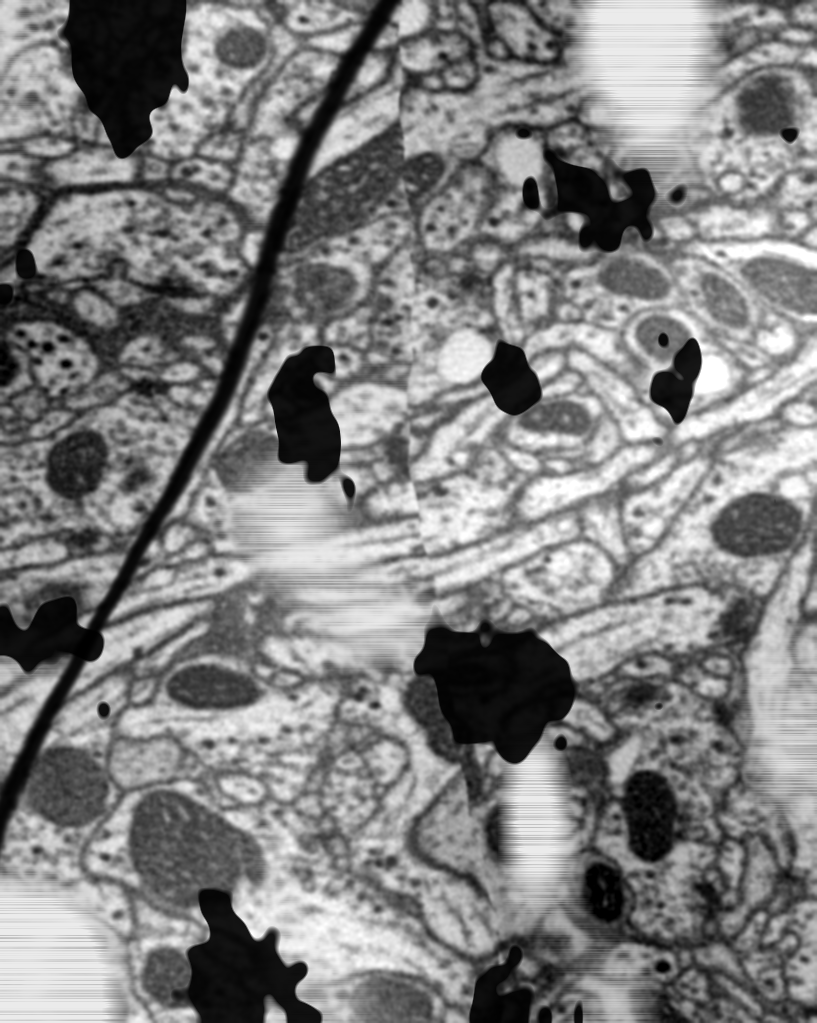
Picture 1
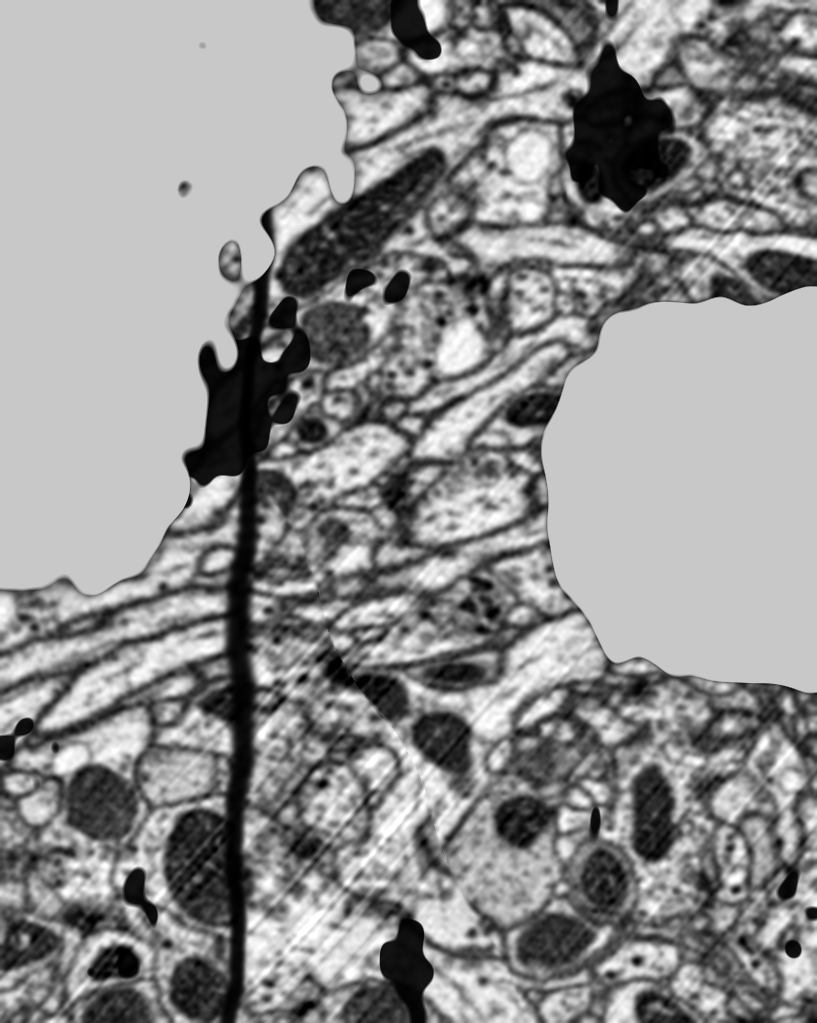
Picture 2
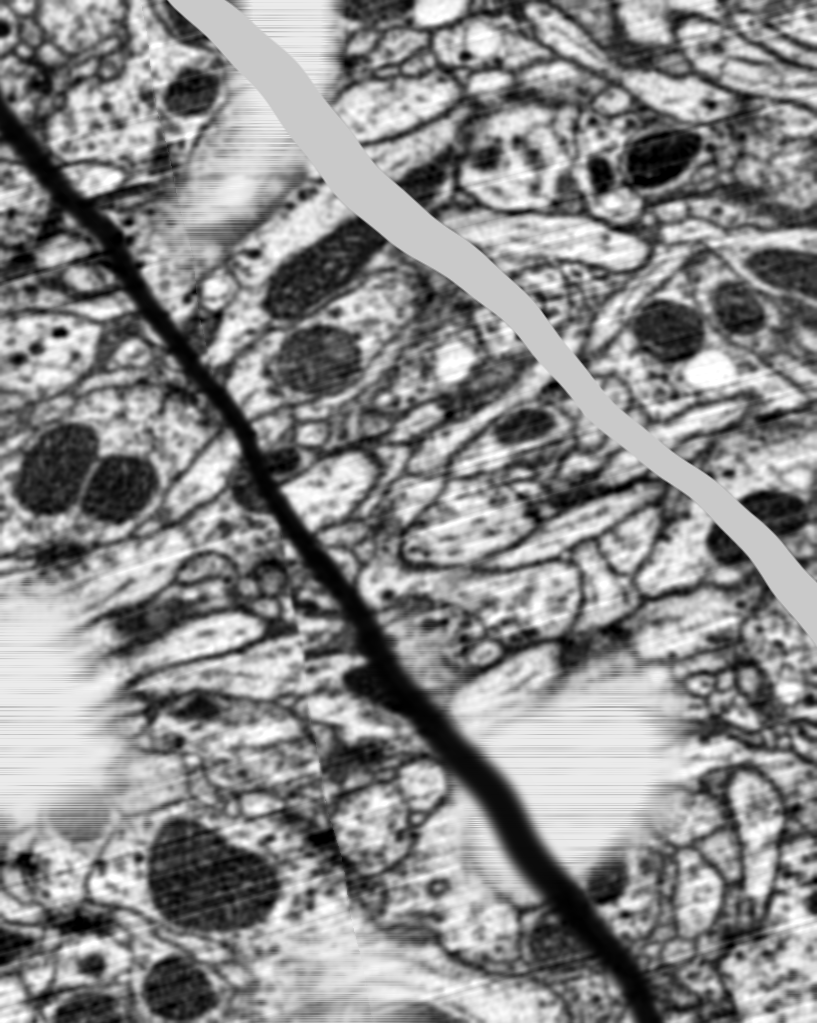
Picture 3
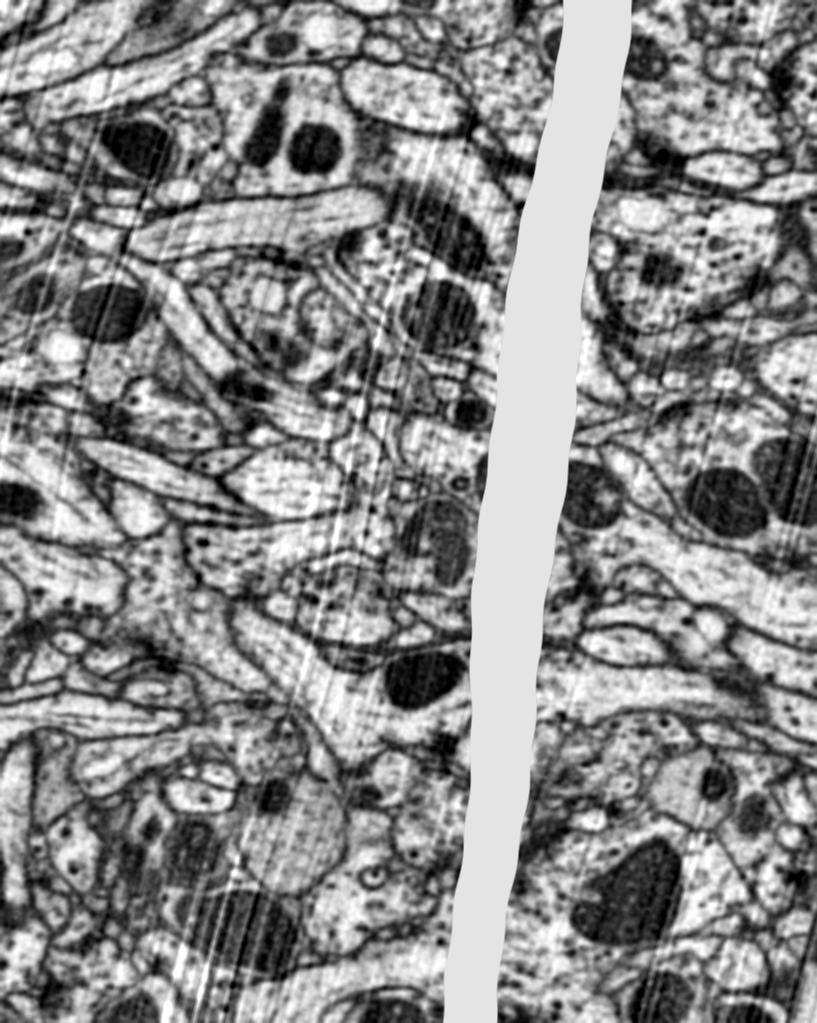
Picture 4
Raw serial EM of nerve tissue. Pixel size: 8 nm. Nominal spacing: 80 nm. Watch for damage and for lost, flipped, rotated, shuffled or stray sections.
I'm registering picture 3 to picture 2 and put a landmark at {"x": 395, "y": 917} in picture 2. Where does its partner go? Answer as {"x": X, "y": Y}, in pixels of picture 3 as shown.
{"x": 426, "y": 937}

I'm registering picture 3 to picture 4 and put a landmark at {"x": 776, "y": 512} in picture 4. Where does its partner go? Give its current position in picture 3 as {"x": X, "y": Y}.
{"x": 64, "y": 502}

